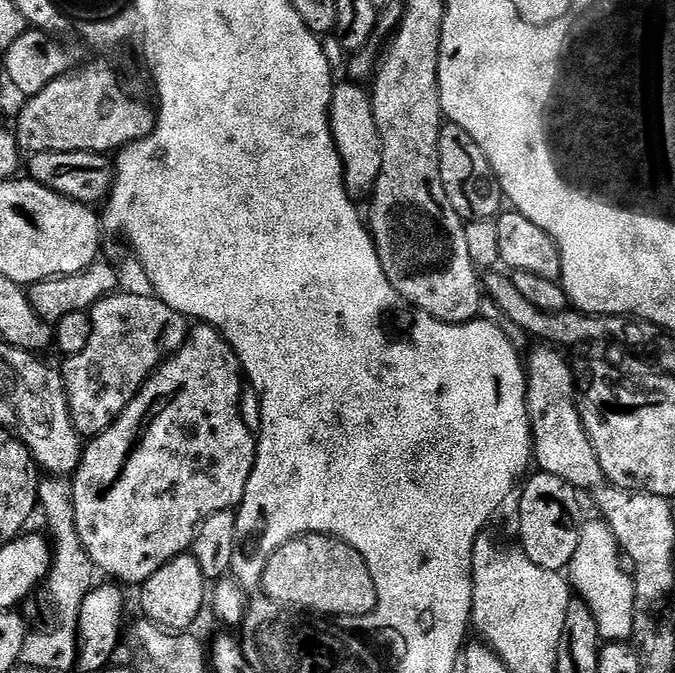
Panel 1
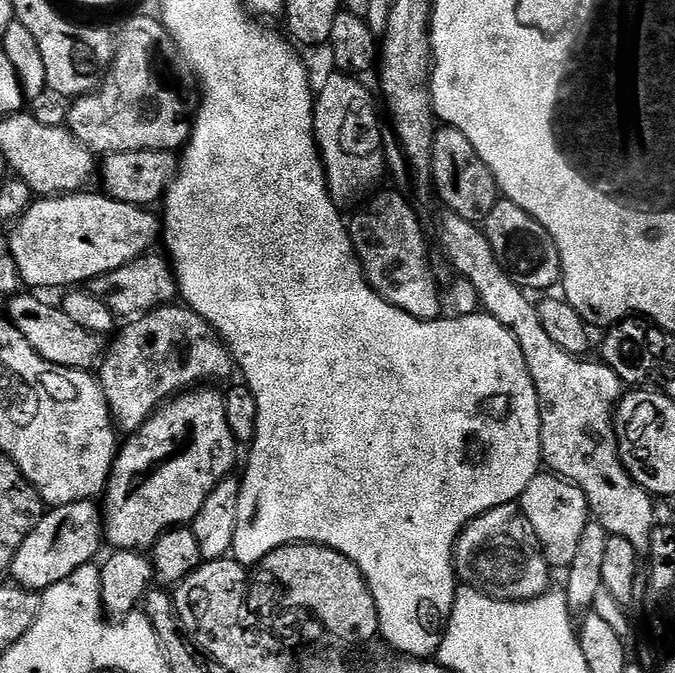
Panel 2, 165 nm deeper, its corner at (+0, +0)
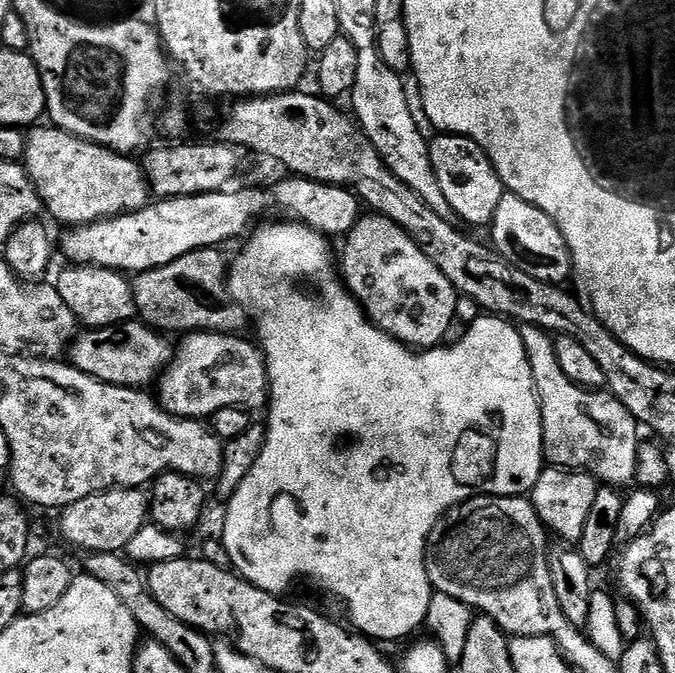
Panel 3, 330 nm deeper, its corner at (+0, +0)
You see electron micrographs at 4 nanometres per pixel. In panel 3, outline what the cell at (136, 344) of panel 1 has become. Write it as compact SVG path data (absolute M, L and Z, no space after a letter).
M230 332L183 333L179 337L180 345L175 345L172 359L155 385L154 396L160 407L182 420L201 422L226 407L267 409L270 397L264 353L251 339L243 340L242 337Z

